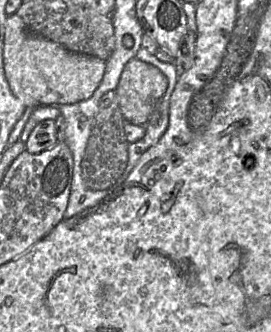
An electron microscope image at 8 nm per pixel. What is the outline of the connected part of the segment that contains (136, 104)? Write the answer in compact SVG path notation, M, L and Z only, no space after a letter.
M136 57L129 60L115 89L123 118L145 126L167 86L166 76L157 67Z

